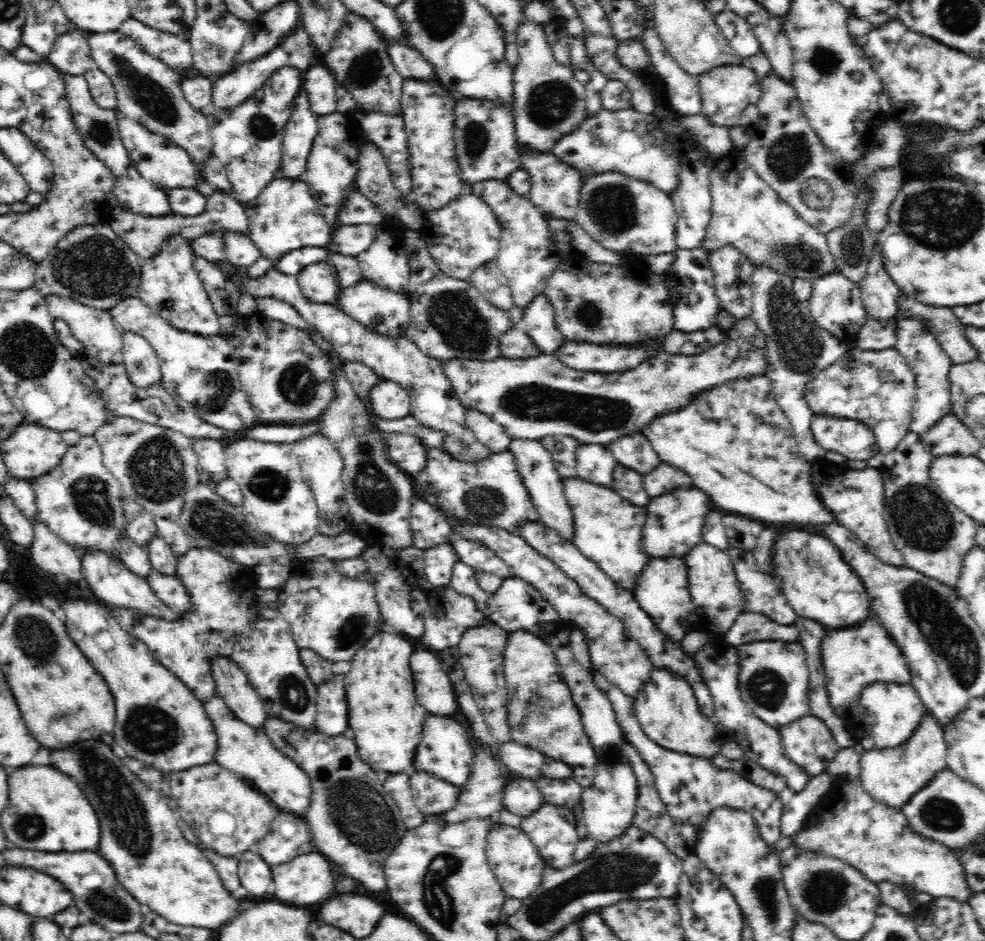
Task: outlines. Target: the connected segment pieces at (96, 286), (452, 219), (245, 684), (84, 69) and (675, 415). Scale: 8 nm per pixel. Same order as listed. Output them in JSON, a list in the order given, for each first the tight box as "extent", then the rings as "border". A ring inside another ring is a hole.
[{"extent":[33,220,144,311],"border":[[[106,220],[96,225],[77,226],[35,266],[33,288],[42,296],[58,294],[84,305],[109,311],[128,297],[138,297],[144,259],[138,256]]]},{"extent":[424,191,500,281],"border":[[[470,191],[438,210],[424,213],[427,249],[440,270],[456,280],[469,281],[480,265],[494,261],[499,251],[500,223],[486,201]]]},{"extent":[209,655,268,729],"border":[[[218,655],[209,661],[216,694],[224,699],[236,717],[251,727],[262,729],[268,714],[246,673],[231,657]]]},{"extent":[46,29,97,76],"border":[[[80,29],[58,36],[46,60],[66,75],[82,76],[97,67],[86,32]]]},{"extent":[641,375,836,526],"border":[[[765,375],[756,376],[755,378],[752,377],[750,379],[737,379],[731,384],[725,383],[720,387],[712,388],[710,391],[704,392],[701,396],[698,396],[698,399],[695,399],[693,404],[687,405],[684,408],[678,408],[678,410],[675,410],[674,412],[666,412],[666,414],[658,416],[658,419],[652,420],[650,425],[647,425],[641,431],[641,434],[646,436],[646,439],[650,441],[652,448],[658,453],[662,462],[680,468],[680,470],[684,470],[684,472],[694,480],[694,484],[711,499],[711,503],[716,502],[720,508],[724,508],[724,510],[731,514],[738,514],[752,519],[758,518],[765,522],[800,522],[804,526],[836,523],[836,517],[830,514],[830,510],[826,509],[822,500],[817,496],[819,488],[814,484],[811,461],[807,461],[800,454],[794,430],[787,420],[784,411],[778,407],[778,404],[773,397],[771,380]]]}]

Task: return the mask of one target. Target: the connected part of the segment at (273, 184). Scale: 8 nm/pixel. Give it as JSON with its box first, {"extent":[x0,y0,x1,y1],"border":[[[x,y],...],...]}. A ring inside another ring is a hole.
{"extent":[243,175,335,262],"border":[[[277,175],[260,194],[243,204],[249,220],[249,237],[262,257],[276,262],[287,252],[305,246],[328,247],[335,228],[324,219],[323,209],[310,192],[310,187],[298,178]]]}

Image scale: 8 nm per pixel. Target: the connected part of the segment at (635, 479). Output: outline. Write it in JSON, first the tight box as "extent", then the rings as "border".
{"extent":[612,463,653,507],"border":[[[620,463],[614,467],[612,489],[638,507],[648,506],[653,499],[644,491],[642,475]]]}

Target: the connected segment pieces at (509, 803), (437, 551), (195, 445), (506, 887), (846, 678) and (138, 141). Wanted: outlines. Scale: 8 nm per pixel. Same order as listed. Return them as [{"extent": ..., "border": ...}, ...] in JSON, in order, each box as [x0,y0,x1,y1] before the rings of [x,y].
[{"extent":[502,777,545,817],"border":[[[513,777],[506,783],[502,795],[505,809],[521,817],[530,816],[545,802],[536,783],[522,777]]]},{"extent":[423,543,457,587],"border":[[[442,543],[423,550],[424,570],[428,582],[438,587],[446,587],[451,581],[453,566],[457,561],[452,543]]]},{"extent":[192,439,226,480],"border":[[[192,439],[192,448],[197,456],[198,466],[204,475],[212,480],[217,476],[226,478],[226,442],[216,439]]]},{"extent":[486,823,546,901],"border":[[[503,823],[493,824],[486,841],[487,864],[498,879],[504,894],[508,898],[522,901],[540,886],[546,862],[539,854],[537,847],[523,833],[521,828]]]},{"extent":[820,610,912,720],"border":[[[872,610],[857,625],[829,629],[822,640],[820,654],[827,676],[826,688],[830,706],[843,720],[850,715],[858,716],[859,696],[865,686],[877,682],[912,685],[910,669],[902,651]]]},{"extent":[116,111,200,190],"border":[[[120,111],[116,112],[116,119],[118,119],[119,135],[122,137],[122,143],[124,143],[130,159],[134,162],[133,166],[146,180],[152,181],[166,190],[172,188],[194,189],[200,173],[186,150],[171,142],[166,136],[150,131],[146,125],[127,117]]]}]

